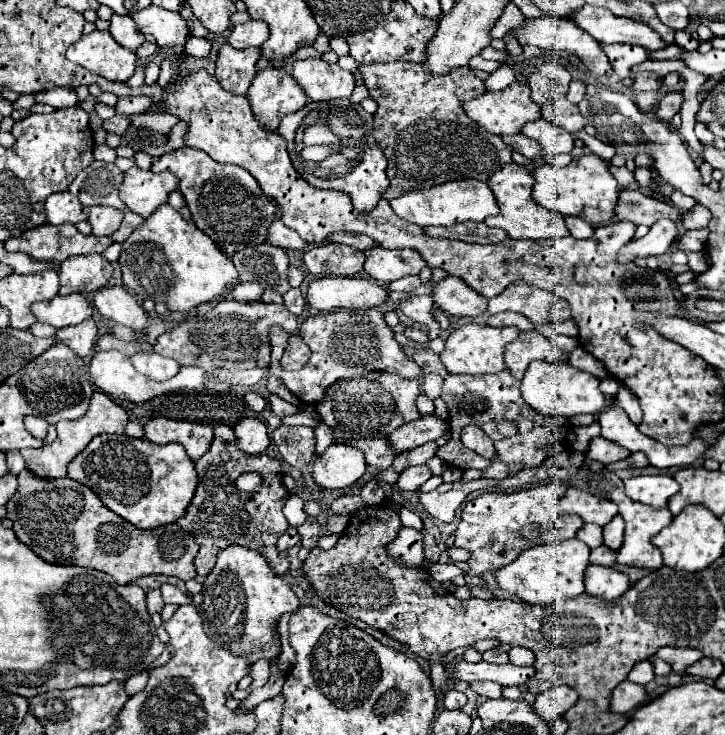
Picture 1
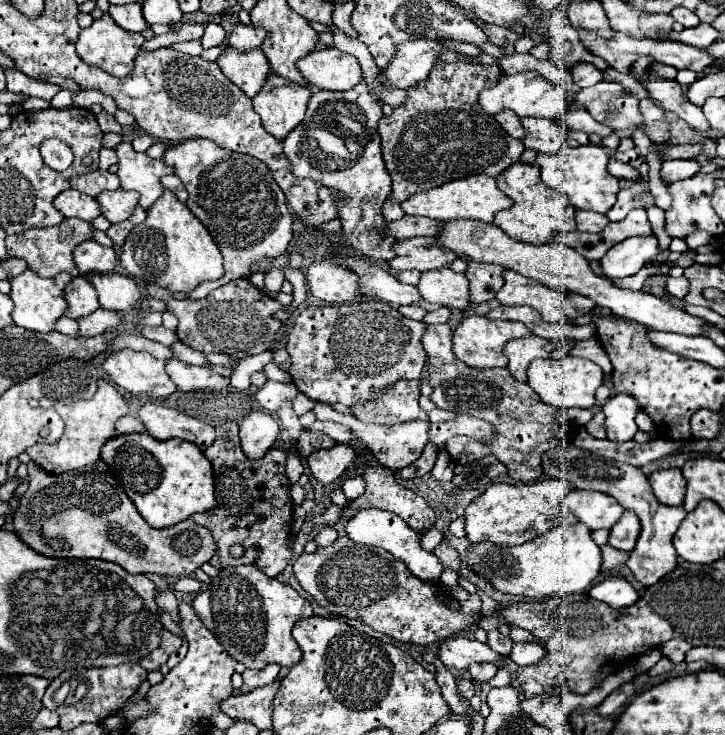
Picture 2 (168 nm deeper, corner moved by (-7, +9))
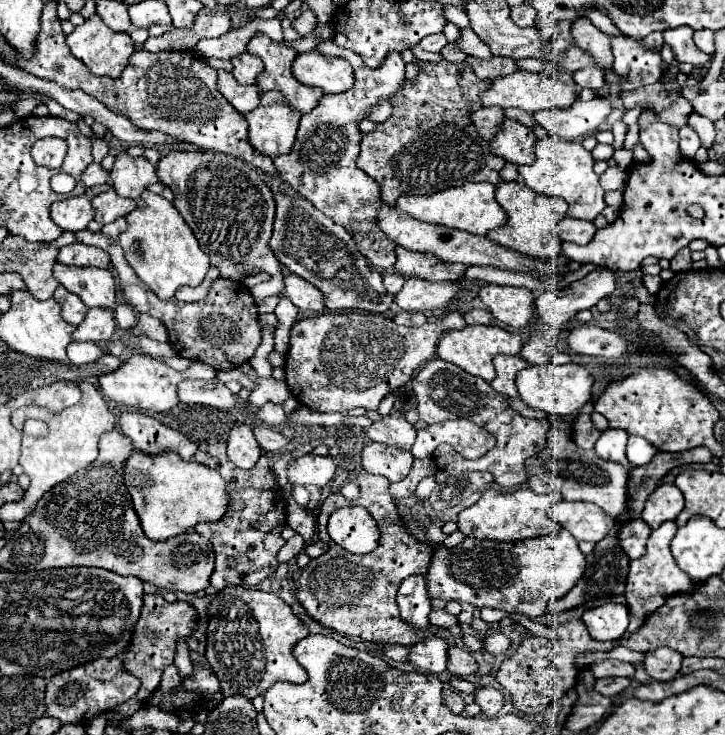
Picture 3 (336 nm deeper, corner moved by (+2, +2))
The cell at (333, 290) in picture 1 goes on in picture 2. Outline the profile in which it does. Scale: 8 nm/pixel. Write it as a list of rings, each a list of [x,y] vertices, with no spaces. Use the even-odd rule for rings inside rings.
[[[331,260],[311,264],[305,270],[309,292],[327,304],[343,304],[359,296],[359,278]]]

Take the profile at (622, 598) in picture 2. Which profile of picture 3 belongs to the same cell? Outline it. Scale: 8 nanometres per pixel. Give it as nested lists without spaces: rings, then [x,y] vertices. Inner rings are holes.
[[[604,603],[582,615],[590,635],[598,641],[620,639],[628,629],[628,607],[622,603]]]

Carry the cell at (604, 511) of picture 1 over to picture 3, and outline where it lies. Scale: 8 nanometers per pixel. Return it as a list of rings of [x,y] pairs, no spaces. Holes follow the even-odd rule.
[[[558,501],[550,509],[550,517],[570,531],[578,541],[602,541],[616,525],[616,521],[592,503],[568,503]]]

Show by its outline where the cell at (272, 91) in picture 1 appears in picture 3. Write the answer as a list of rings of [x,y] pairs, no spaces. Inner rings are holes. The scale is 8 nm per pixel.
[[[280,91],[262,93],[260,105],[246,115],[248,139],[268,157],[284,155],[292,149],[300,113],[290,107]]]

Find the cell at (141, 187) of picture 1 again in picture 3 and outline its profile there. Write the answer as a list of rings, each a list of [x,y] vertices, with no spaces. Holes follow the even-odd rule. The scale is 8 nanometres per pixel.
[[[120,153],[114,161],[114,167],[110,171],[110,179],[114,185],[114,191],[122,197],[130,197],[138,203],[138,207],[144,205],[142,191],[158,183],[156,167],[150,165],[144,157],[130,157],[128,153]]]

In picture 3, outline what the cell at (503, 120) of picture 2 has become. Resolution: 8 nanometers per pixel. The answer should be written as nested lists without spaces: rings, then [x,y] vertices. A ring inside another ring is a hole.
[[[498,107],[478,109],[472,113],[472,123],[476,125],[478,133],[482,133],[482,137],[490,141],[500,131],[500,127],[504,123],[504,111]]]

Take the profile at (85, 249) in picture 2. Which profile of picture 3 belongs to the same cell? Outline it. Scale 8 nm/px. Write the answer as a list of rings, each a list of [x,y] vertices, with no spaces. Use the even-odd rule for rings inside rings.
[[[74,243],[68,247],[60,249],[58,263],[62,265],[76,265],[76,267],[100,267],[108,269],[110,265],[110,255],[98,247],[84,245],[84,243]]]

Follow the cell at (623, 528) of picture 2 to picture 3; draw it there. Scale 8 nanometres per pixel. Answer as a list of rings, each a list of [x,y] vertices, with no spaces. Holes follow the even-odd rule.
[[[642,519],[622,521],[622,525],[618,527],[618,545],[630,559],[638,559],[646,551],[648,535],[650,527]]]

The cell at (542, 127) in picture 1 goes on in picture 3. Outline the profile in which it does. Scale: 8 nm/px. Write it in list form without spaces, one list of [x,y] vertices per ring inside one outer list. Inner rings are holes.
[[[504,119],[500,131],[490,141],[490,145],[494,153],[498,153],[498,157],[504,157],[508,163],[526,165],[534,161],[536,135],[532,133],[532,129],[524,127],[522,123]]]

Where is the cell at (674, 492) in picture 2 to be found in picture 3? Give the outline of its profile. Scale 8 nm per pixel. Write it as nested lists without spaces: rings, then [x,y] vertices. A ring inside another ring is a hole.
[[[664,483],[658,485],[646,501],[646,507],[642,511],[642,519],[656,529],[660,523],[668,521],[668,519],[676,519],[678,513],[684,507],[684,497],[682,491],[674,485],[674,483]]]

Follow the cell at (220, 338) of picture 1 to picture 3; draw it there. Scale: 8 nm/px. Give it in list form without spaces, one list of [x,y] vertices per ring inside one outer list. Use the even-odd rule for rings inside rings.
[[[78,231],[76,233],[78,241],[84,241],[86,245],[94,245],[104,249],[112,257],[112,265],[118,273],[118,283],[120,291],[124,295],[124,301],[138,309],[138,313],[152,313],[156,319],[160,319],[166,329],[168,329],[168,339],[172,349],[186,359],[192,361],[202,361],[216,371],[228,371],[234,367],[240,367],[246,363],[256,347],[260,345],[260,323],[258,323],[258,309],[254,303],[254,297],[250,295],[248,287],[236,281],[226,281],[226,279],[216,279],[212,283],[212,289],[204,303],[180,303],[180,301],[160,301],[138,281],[138,277],[132,273],[130,265],[124,259],[122,247],[118,245],[116,239],[106,237],[104,233],[90,233],[90,231]]]

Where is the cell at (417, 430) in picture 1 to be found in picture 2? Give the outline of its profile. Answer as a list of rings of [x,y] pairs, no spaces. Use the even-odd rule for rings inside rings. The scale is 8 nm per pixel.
[[[315,404],[313,412],[315,412],[317,420],[331,420],[331,422],[347,426],[355,434],[355,438],[373,452],[373,456],[379,460],[379,464],[383,464],[385,468],[391,468],[391,470],[401,470],[401,468],[409,466],[409,462],[415,462],[415,458],[419,458],[423,446],[427,444],[429,422],[423,422],[423,420],[403,422],[403,424],[395,424],[395,426],[371,426],[371,424],[359,422],[355,416],[345,416],[341,412],[333,410],[329,404]]]

